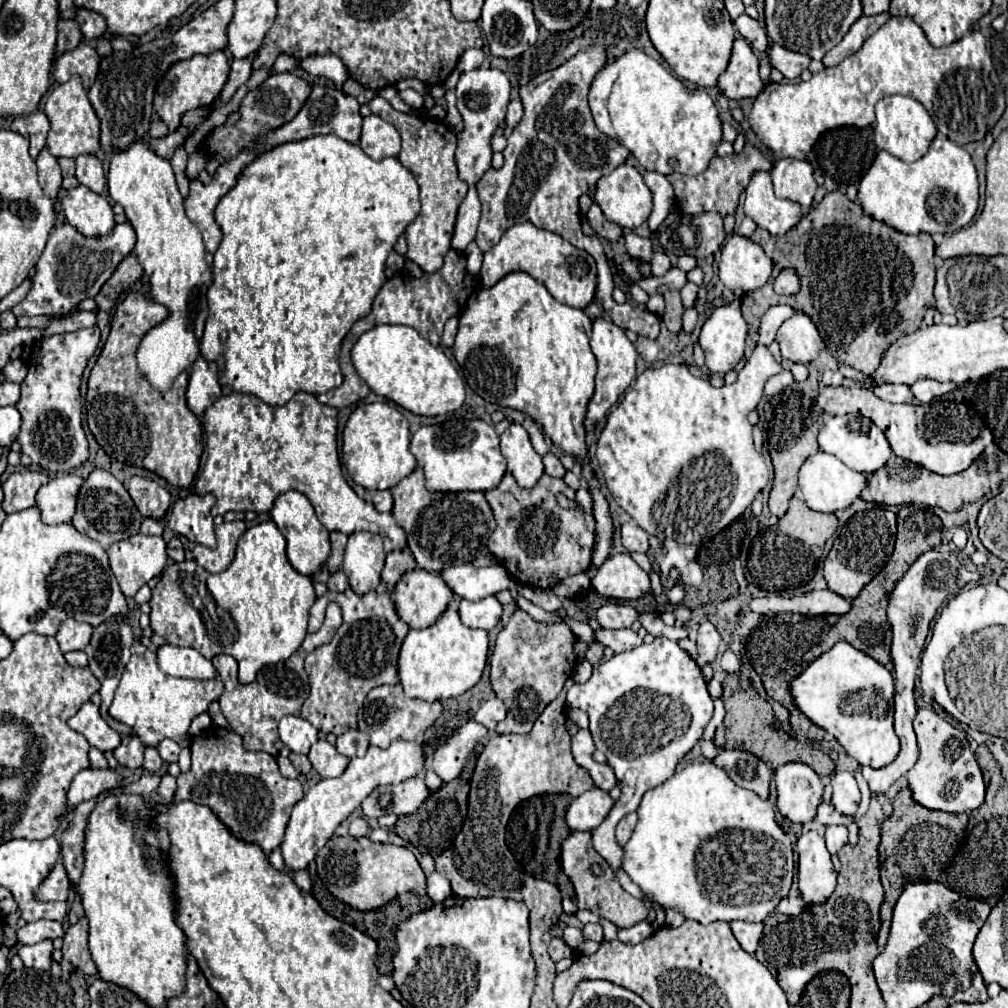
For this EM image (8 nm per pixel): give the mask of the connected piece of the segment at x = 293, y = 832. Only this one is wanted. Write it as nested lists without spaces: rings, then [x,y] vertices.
[[[393,741],[387,749],[379,749],[371,745],[365,757],[355,757],[349,761],[341,777],[321,779],[319,783],[309,787],[305,797],[293,807],[285,831],[285,839],[281,843],[281,851],[287,867],[293,871],[305,869],[309,861],[313,861],[315,853],[329,841],[337,825],[345,821],[375,787],[395,785],[399,781],[405,781],[407,777],[413,777],[415,773],[421,773],[429,755],[431,753],[423,747],[421,741]]]

